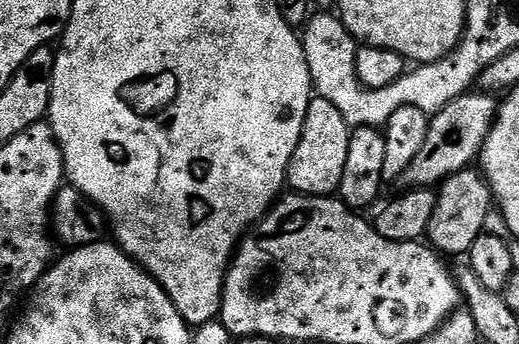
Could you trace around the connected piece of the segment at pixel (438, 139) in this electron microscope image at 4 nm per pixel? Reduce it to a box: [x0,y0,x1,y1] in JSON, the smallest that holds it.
[404,92,498,188]

